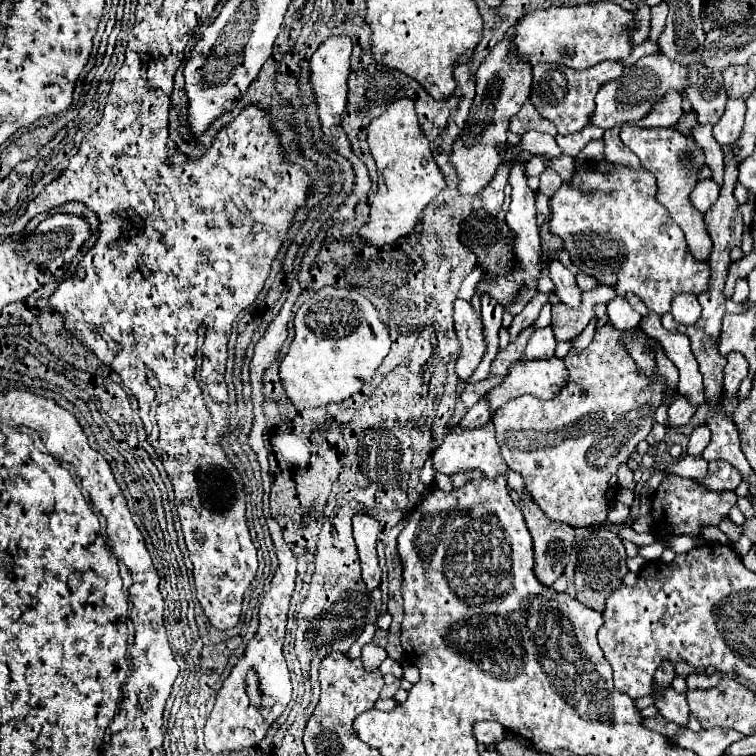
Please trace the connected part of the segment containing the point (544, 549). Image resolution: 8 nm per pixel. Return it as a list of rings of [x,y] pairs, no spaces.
[[[511,492],[513,502],[517,504],[517,508],[521,508],[527,528],[533,536],[533,546],[535,546],[535,574],[543,584],[553,584],[565,570],[567,562],[569,562],[569,554],[573,550],[573,540],[575,540],[575,528],[569,528],[569,524],[561,524],[561,522],[553,522],[549,520],[541,508],[531,500],[531,496],[527,494],[519,494],[519,492]]]

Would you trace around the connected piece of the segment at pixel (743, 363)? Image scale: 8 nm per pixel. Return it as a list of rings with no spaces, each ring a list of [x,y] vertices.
[[[729,352],[727,356],[727,366],[725,366],[725,396],[733,396],[739,390],[741,380],[747,376],[749,372],[749,362],[745,356],[741,356],[741,352]]]

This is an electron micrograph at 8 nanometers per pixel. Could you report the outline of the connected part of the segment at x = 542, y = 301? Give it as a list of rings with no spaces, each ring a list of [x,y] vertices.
[[[537,292],[537,296],[533,296],[533,300],[529,300],[529,304],[523,308],[523,312],[519,312],[519,314],[513,318],[511,326],[509,326],[511,340],[515,340],[517,334],[519,334],[523,328],[531,326],[531,324],[537,320],[541,308],[543,308],[547,302],[549,302],[549,294],[543,294],[543,292]]]

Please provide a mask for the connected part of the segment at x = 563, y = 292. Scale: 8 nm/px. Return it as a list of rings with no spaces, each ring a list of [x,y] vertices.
[[[553,260],[549,266],[549,272],[553,272],[553,282],[555,282],[555,294],[573,310],[581,308],[581,288],[577,286],[575,276],[559,262]]]

